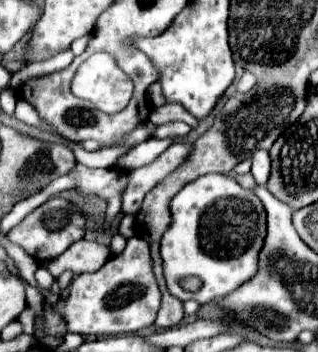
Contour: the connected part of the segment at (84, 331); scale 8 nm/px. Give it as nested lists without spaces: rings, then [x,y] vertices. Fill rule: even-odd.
[[[131,237],[121,255],[111,257],[99,271],[81,273],[69,285],[69,297],[55,309],[67,321],[67,332],[81,335],[123,335],[151,327],[159,305],[161,291],[153,275],[153,259],[147,241]]]

